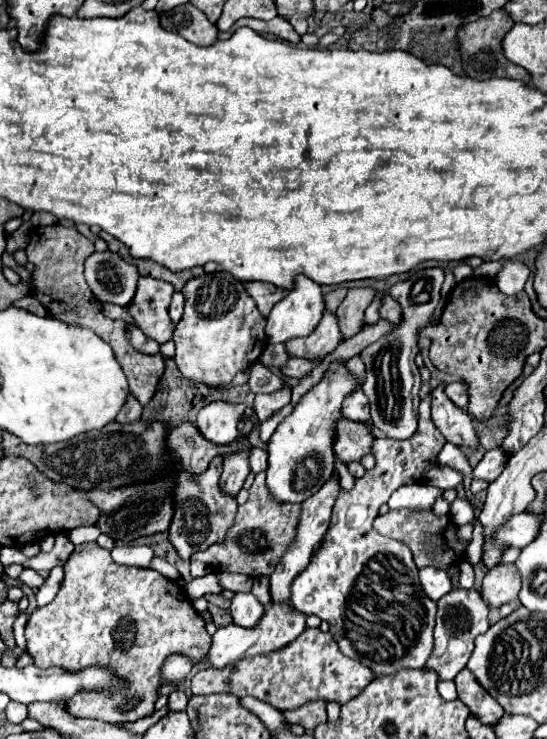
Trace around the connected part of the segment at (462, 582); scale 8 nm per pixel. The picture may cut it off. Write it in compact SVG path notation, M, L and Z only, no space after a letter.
M462 561L460 563L460 579L458 579L458 587L460 589L470 589L474 585L474 569L468 561Z

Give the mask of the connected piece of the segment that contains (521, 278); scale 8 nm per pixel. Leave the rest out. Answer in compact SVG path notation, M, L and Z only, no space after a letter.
M506 261L496 275L496 285L504 295L518 295L530 277L530 269L522 261Z

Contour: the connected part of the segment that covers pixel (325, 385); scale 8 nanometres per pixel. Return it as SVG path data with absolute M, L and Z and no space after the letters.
M340 365L336 371L324 375L294 407L294 411L280 421L268 441L268 469L266 483L278 501L302 503L320 491L324 481L334 473L334 441L336 425L342 419L342 401L360 387L358 379Z

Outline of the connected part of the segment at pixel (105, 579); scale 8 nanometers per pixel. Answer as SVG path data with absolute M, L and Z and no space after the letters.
M98 543L78 545L64 565L64 581L56 599L44 607L38 607L26 625L28 653L34 665L40 669L60 667L66 671L80 671L92 665L112 669L116 677L124 681L122 691L114 693L86 693L70 697L64 705L72 717L90 717L106 723L132 723L154 713L154 703L158 699L158 689L164 685L160 681L160 671L170 655L186 655L192 663L200 663L212 645L212 637L204 629L204 619L192 607L188 595L182 587L152 569L118 565L112 561L110 551L102 549Z

